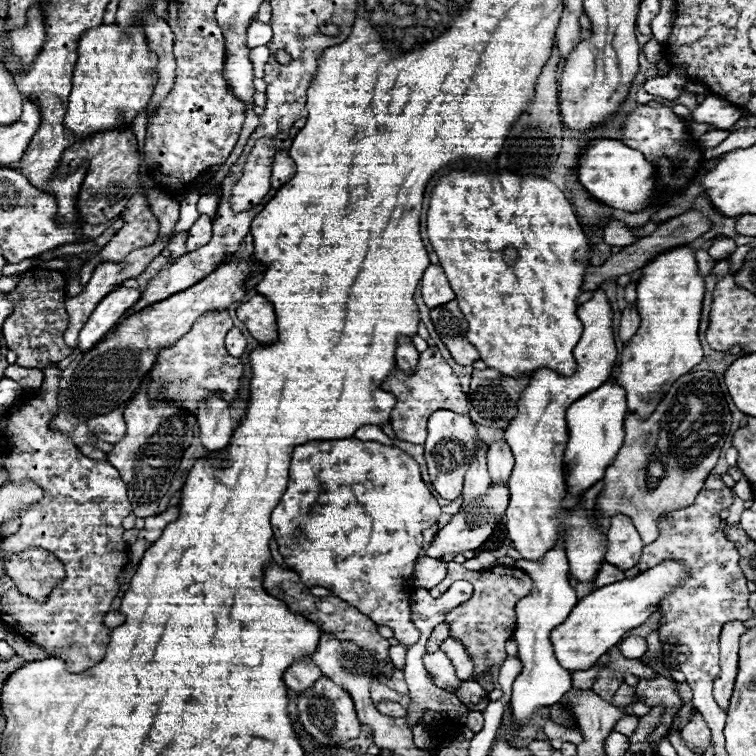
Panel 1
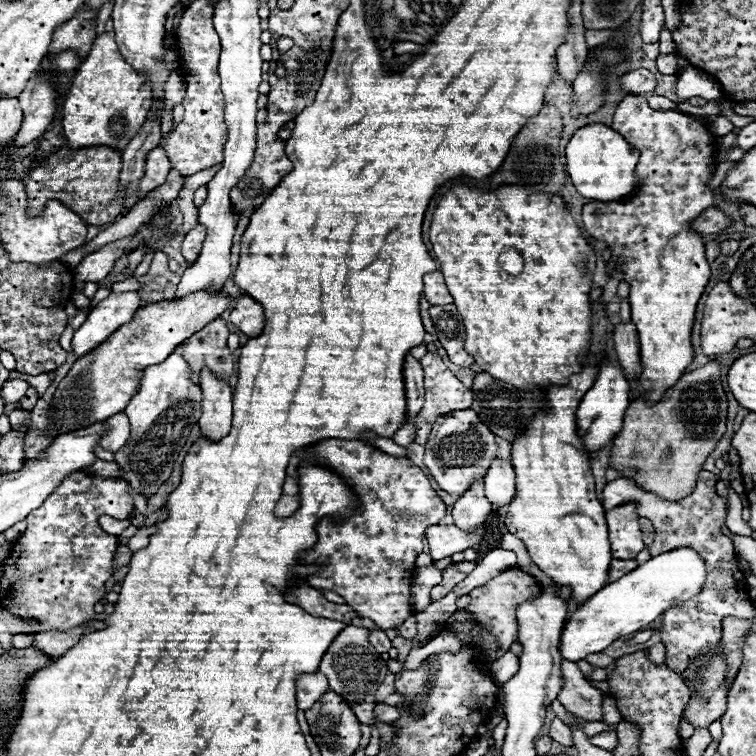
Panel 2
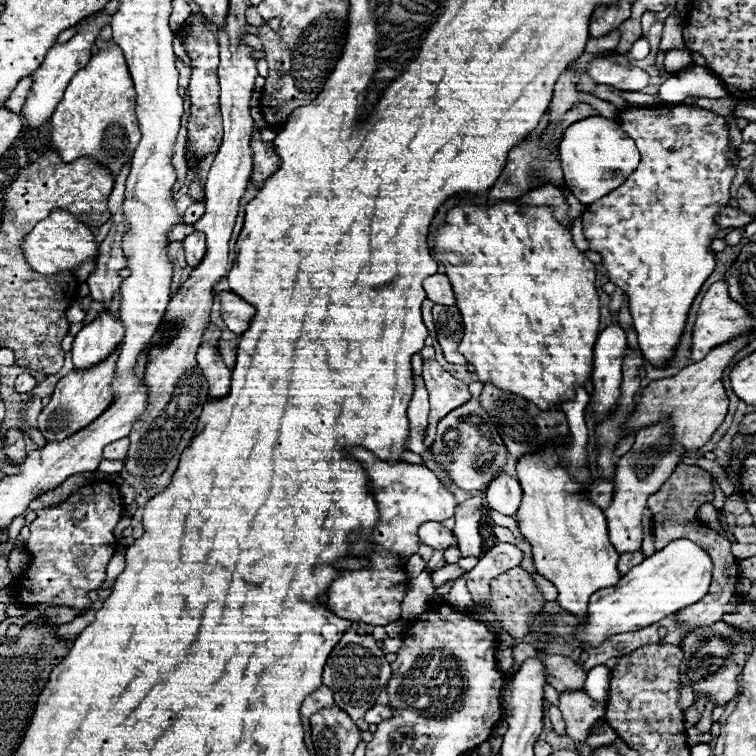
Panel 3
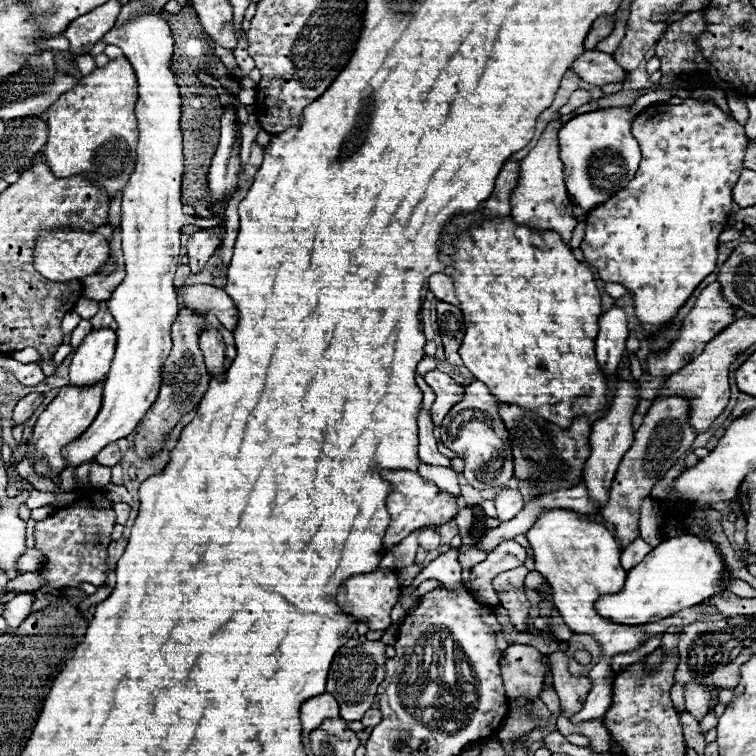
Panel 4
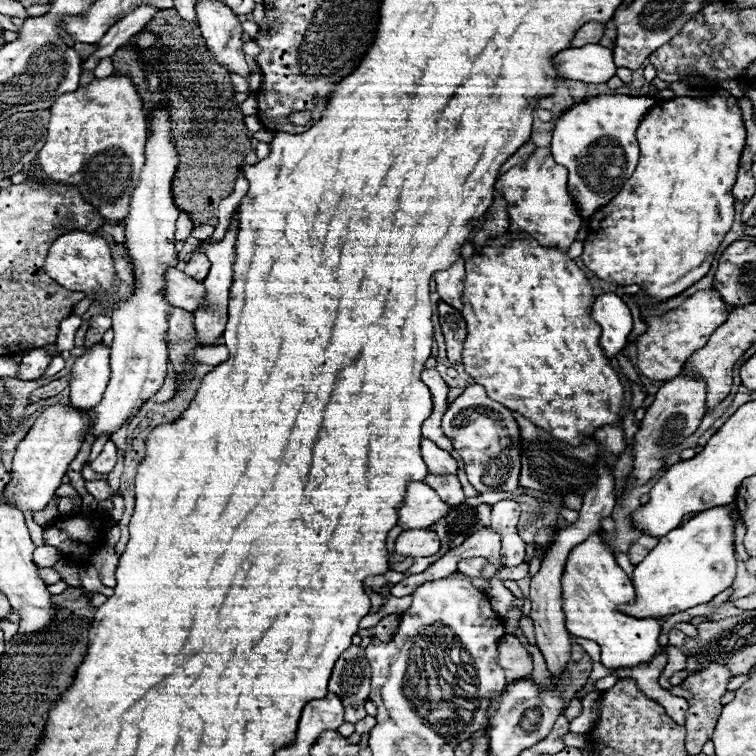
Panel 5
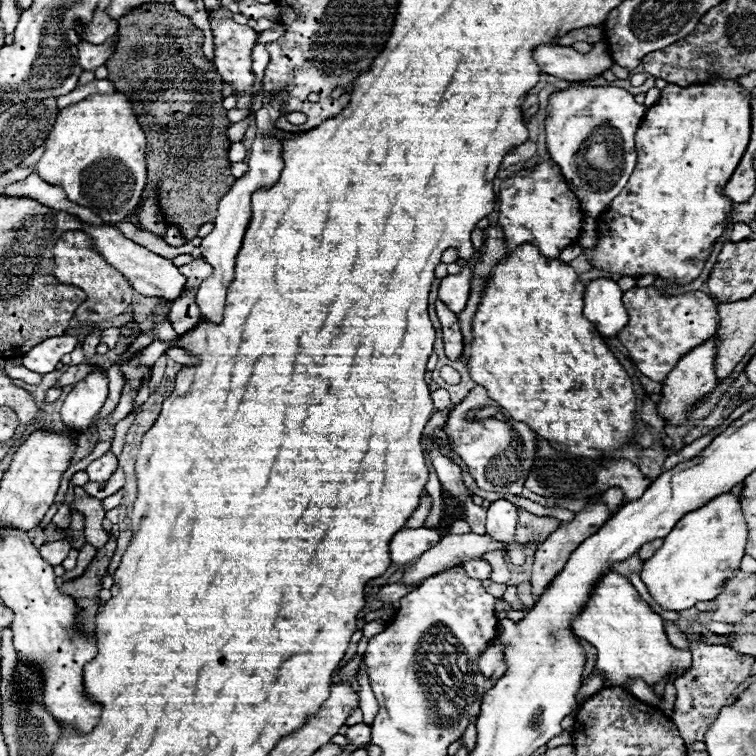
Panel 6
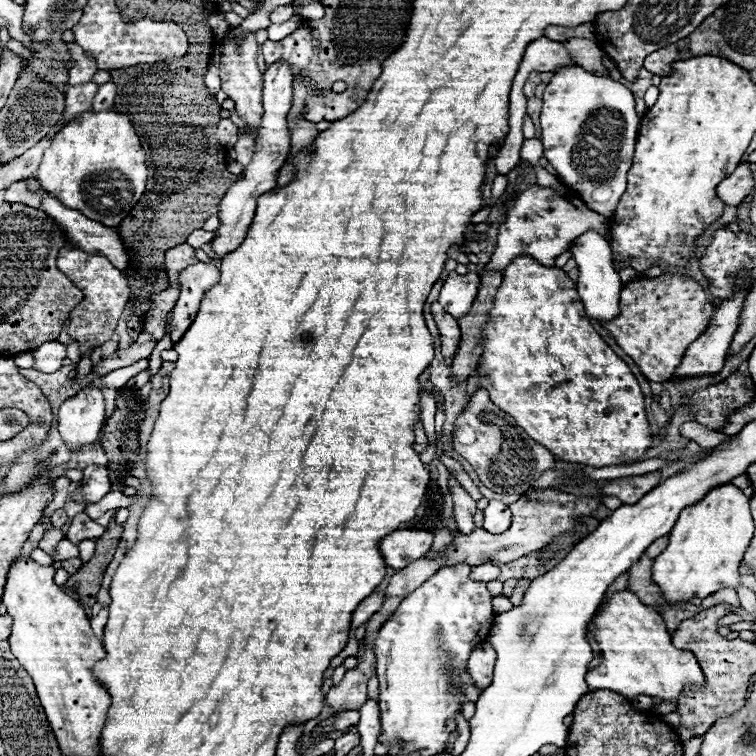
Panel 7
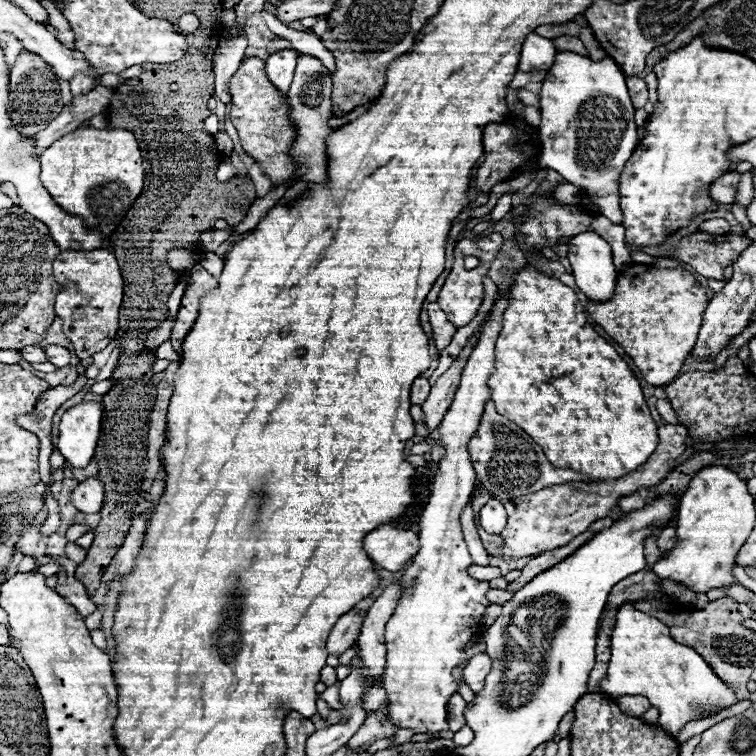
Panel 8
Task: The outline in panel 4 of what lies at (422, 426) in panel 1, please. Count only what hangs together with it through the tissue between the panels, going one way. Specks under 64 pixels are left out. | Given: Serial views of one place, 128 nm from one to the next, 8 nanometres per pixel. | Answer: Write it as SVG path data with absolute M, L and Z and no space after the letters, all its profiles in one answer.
M430 370L424 374L424 380L436 394L436 402L432 404L432 420L436 426L442 424L444 416L450 412L454 404L458 404L464 398L464 386L454 382L448 374L440 370Z

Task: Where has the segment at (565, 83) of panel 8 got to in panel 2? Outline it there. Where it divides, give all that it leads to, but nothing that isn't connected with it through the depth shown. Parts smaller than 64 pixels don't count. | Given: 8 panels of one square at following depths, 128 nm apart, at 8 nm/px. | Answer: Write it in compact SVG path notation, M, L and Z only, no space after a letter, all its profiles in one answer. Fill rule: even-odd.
M688 66L684 70L684 74L678 78L676 92L684 100L688 100L692 96L700 96L700 98L706 98L706 100L716 100L716 98L722 96L722 90L716 84L716 80L712 80L712 76L708 76L704 70L692 68L692 66ZM590 124L580 128L566 146L566 160L568 160L566 166L576 190L584 198L592 198L600 202L616 202L630 196L636 190L638 178L634 172L636 172L638 156L640 152L628 146L628 142L622 140L618 132L614 132L604 124Z

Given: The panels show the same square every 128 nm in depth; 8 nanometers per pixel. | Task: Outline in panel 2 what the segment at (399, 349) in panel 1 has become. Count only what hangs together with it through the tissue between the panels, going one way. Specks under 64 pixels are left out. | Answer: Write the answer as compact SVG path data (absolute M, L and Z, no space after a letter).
M408 354L404 360L404 386L406 386L406 398L408 398L408 412L410 412L410 420L412 420L424 404L422 366L412 354Z

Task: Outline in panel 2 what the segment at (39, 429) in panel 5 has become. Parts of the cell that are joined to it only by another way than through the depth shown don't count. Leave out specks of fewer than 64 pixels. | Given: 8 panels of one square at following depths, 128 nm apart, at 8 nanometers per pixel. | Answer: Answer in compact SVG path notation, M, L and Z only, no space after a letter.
M200 290L180 300L160 300L138 308L128 324L120 326L112 336L108 336L108 340L96 346L96 350L80 356L74 362L66 378L60 382L48 410L50 428L56 430L56 434L68 434L122 412L128 406L128 400L136 394L142 370L150 364L162 362L174 352L176 346L192 336L192 332L198 332L204 328L204 324L216 320L224 310L230 308L230 304L232 298L220 290Z

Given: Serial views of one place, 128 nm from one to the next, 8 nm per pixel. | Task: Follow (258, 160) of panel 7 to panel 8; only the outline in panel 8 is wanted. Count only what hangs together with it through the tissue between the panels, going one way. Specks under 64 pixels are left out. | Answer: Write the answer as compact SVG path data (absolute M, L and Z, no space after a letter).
M282 50L268 56L266 60L266 76L280 92L288 92L290 88L294 68L296 68L296 58L298 58L298 52Z

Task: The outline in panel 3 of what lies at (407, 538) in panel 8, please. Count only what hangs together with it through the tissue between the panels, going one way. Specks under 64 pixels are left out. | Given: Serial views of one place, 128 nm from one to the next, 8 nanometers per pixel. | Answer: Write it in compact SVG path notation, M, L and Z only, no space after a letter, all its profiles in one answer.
M426 522L420 526L418 536L424 544L432 546L434 550L448 550L450 546L456 546L458 540L452 530L444 528L440 522Z

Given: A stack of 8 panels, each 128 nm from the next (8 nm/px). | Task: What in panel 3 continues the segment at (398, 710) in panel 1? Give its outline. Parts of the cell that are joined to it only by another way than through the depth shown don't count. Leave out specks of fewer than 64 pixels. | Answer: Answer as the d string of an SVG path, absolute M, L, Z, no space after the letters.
M374 706L374 708L370 708L368 712L366 712L366 716L364 716L364 720L368 722L368 724L380 724L382 720L388 720L388 716L392 718L392 708L390 706Z

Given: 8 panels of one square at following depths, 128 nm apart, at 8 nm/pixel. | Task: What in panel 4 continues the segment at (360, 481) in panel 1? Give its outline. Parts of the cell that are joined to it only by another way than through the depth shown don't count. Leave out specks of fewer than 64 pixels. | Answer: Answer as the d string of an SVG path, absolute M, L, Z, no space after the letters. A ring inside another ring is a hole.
M382 470L380 476L392 484L392 492L386 498L386 508L390 512L390 526L384 536L384 550L400 544L406 536L426 524L446 524L458 514L456 496L440 490L430 480L424 480L418 472L412 470ZM376 570L376 572L362 574L362 576L350 576L338 588L336 602L342 608L342 612L350 614L354 620L358 620L358 622L366 620L370 630L386 630L392 624L390 612L392 612L394 604L398 602L398 596L400 596L398 572L396 570Z

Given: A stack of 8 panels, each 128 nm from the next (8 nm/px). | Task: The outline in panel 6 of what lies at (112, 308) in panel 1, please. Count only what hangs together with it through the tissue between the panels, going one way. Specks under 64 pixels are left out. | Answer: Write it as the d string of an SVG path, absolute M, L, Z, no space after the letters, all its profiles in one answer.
M104 368L92 370L84 380L76 382L72 392L66 396L64 406L60 410L62 422L78 432L86 434L94 416L102 408L108 396L108 376Z

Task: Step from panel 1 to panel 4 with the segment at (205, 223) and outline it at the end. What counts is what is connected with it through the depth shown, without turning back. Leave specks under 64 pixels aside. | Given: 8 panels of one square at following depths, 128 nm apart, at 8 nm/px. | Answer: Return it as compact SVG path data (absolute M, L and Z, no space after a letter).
M208 228L202 232L196 232L190 236L186 248L188 248L188 266L192 272L202 272L206 262L214 256L224 230L222 228Z

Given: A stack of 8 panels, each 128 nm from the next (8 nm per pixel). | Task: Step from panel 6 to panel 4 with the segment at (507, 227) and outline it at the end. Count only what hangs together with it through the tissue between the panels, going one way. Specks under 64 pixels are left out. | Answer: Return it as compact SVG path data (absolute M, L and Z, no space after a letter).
M556 116L550 126L542 132L536 148L520 162L520 184L512 192L512 218L518 224L530 224L536 230L556 230L568 244L578 220L572 212L572 200L564 186L564 168L558 158L558 132L562 128L560 116Z

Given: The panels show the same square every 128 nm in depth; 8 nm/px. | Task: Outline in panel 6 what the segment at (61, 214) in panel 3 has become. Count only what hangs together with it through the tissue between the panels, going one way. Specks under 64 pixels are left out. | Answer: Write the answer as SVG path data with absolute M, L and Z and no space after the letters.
M70 230L54 246L54 276L62 284L70 284L76 288L82 288L86 292L86 302L76 310L76 316L80 324L102 324L112 322L118 314L122 314L132 300L132 286L128 280L112 268L104 256L100 256L94 250L94 242L88 234L82 230Z

